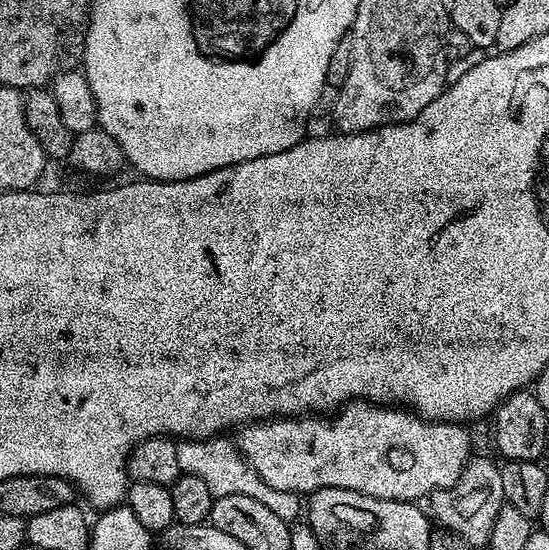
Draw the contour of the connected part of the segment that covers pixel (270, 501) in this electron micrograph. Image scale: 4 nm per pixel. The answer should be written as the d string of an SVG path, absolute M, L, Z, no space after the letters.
M211 438L208 440L182 440L177 443L176 455L179 457L179 465L183 475L195 474L213 494L215 499L227 497L228 494L248 494L257 501L263 502L274 514L289 523L295 523L302 512L300 506L301 497L294 492L276 490L268 486L266 482L254 470L228 438Z

